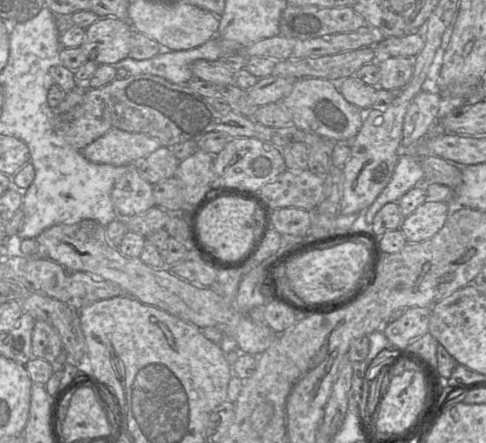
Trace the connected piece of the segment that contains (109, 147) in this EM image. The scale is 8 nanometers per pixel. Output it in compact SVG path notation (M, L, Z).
M111 128L80 152L93 163L126 166L137 164L160 146L157 139L147 134Z

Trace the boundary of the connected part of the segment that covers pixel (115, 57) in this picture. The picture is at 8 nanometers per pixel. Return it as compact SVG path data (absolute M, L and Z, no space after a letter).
M115 17L99 18L86 28L85 39L80 47L88 60L98 65L113 65L128 57L133 31L129 21Z

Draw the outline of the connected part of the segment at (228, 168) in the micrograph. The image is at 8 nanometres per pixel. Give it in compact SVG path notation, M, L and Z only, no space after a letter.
M253 137L232 138L214 157L214 171L228 188L258 193L266 184L287 170L281 149Z

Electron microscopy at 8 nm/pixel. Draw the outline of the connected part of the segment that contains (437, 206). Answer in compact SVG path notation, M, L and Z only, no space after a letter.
M425 200L403 218L399 229L407 243L421 242L434 236L443 227L450 212L448 203Z

